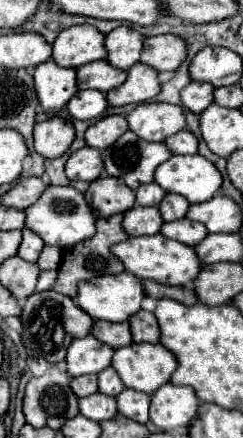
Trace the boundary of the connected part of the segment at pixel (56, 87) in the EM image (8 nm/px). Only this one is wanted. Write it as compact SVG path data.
M47 60L35 68L35 90L39 94L41 108L47 114L63 110L71 96L77 94L77 70L59 68L53 60Z

